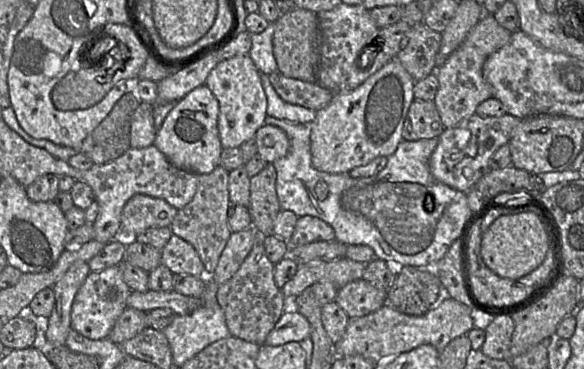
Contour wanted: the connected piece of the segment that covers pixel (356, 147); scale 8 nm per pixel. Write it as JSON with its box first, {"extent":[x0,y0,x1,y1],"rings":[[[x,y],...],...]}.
{"extent":[311,58,416,174],"rings":[[[395,58],[390,60],[375,74],[371,75],[355,90],[345,94],[334,94],[331,102],[317,111],[311,123],[311,156],[315,169],[329,174],[349,173],[352,169],[364,166],[377,157],[391,156],[403,140],[402,130],[410,105],[415,100],[413,94],[416,81]]]}

